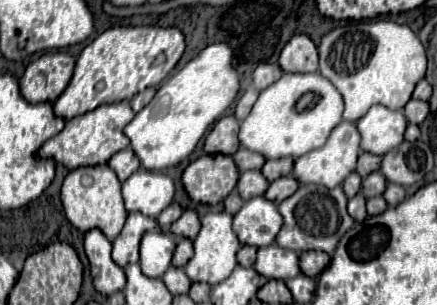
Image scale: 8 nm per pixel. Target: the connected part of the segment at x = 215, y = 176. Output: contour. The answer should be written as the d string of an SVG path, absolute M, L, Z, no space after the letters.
M204 155L186 167L182 183L190 199L216 205L236 187L238 169L230 155Z

